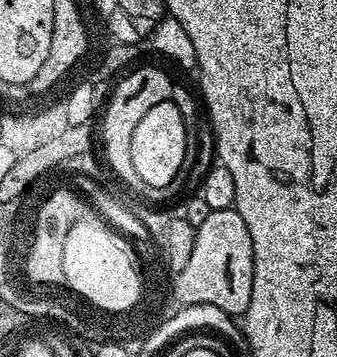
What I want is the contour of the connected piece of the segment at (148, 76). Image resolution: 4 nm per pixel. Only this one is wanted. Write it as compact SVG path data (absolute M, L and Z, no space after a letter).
M133 67L125 71L123 75L115 81L116 89L112 92L112 97L108 100L108 105L102 108L102 113L107 117L104 122L99 122L98 144L104 147L104 156L107 159L107 167L116 167L116 171L124 176L125 180L131 181L131 184L140 184L136 180L137 172L134 171L134 161L130 159L130 141L134 138L134 129L138 122L158 102L166 102L172 99L173 78L167 76L160 68L138 68Z

